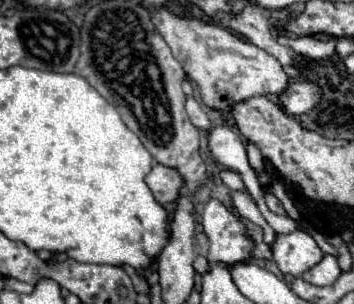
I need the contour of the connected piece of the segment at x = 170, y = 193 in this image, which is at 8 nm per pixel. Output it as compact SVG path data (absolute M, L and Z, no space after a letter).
M156 164L150 174L146 176L146 184L148 188L154 192L156 200L164 206L168 202L174 202L184 186L184 178L180 176L178 170L164 166L164 164Z

